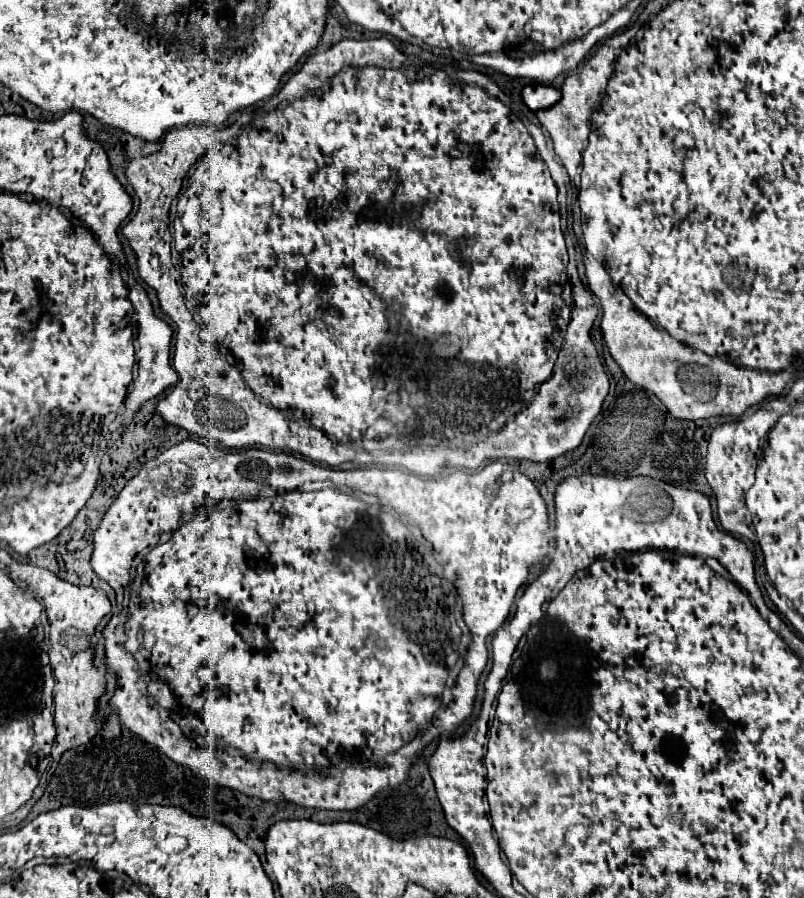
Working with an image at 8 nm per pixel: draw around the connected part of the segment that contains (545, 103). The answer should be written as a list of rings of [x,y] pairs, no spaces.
[[[528,85],[522,89],[522,99],[530,111],[540,111],[560,101],[560,91],[546,85]]]

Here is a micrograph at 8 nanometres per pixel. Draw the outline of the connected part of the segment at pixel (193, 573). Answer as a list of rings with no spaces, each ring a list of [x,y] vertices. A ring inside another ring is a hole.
[[[186,439],[186,441],[178,443],[176,447],[170,447],[168,451],[160,453],[156,459],[150,459],[150,461],[140,469],[140,473],[138,473],[136,477],[132,477],[132,479],[126,483],[126,487],[120,491],[120,497],[116,497],[116,501],[108,507],[106,515],[104,515],[104,517],[102,517],[102,521],[100,521],[100,527],[98,527],[98,529],[96,529],[96,533],[94,533],[94,553],[92,553],[92,561],[90,561],[90,563],[92,563],[92,569],[94,569],[94,573],[96,573],[100,579],[104,579],[104,581],[106,581],[106,583],[116,591],[118,599],[120,599],[120,601],[124,601],[124,613],[126,613],[126,603],[128,603],[128,597],[124,595],[124,591],[126,591],[128,583],[132,581],[132,577],[130,577],[130,573],[128,573],[132,559],[134,559],[134,557],[136,557],[136,553],[140,553],[144,547],[154,547],[154,545],[158,543],[158,539],[160,539],[160,535],[162,535],[162,533],[174,531],[174,529],[178,527],[178,521],[180,521],[182,513],[192,513],[192,511],[196,511],[196,507],[202,507],[202,505],[206,505],[206,507],[214,507],[220,499],[236,499],[236,497],[256,495],[264,485],[270,485],[270,487],[272,487],[272,489],[276,489],[276,491],[288,491],[288,493],[282,493],[282,495],[276,495],[276,497],[254,497],[254,499],[246,499],[246,501],[242,501],[242,503],[238,505],[238,509],[224,509],[224,511],[220,511],[220,509],[204,509],[204,511],[198,511],[190,521],[182,523],[182,525],[172,533],[170,541],[166,541],[166,543],[158,543],[152,551],[148,551],[148,553],[144,555],[144,559],[142,559],[142,561],[140,561],[140,565],[136,567],[136,575],[134,575],[134,581],[132,581],[132,585],[130,585],[130,603],[128,603],[128,619],[126,619],[126,625],[124,625],[124,619],[110,619],[110,621],[108,621],[108,625],[104,627],[104,639],[106,639],[106,643],[104,643],[104,657],[106,657],[106,659],[104,659],[104,663],[106,663],[108,671],[112,671],[112,673],[116,675],[116,679],[118,679],[118,687],[116,687],[116,691],[114,691],[112,699],[108,701],[108,705],[118,713],[120,723],[122,723],[128,731],[132,731],[132,733],[140,735],[144,741],[148,741],[150,745],[154,745],[160,753],[168,755],[168,759],[172,759],[174,763],[188,767],[192,773],[196,773],[196,775],[200,775],[200,777],[204,777],[204,779],[216,781],[218,785],[228,787],[228,789],[232,789],[232,791],[240,791],[240,793],[244,793],[244,795],[248,795],[248,797],[258,797],[258,799],[262,799],[262,801],[270,801],[270,803],[282,803],[282,799],[284,799],[284,801],[288,801],[288,803],[294,803],[294,805],[298,805],[298,807],[308,807],[308,809],[354,811],[354,809],[364,807],[364,805],[366,805],[366,803],[368,803],[376,793],[386,791],[386,789],[388,789],[388,791],[392,791],[392,789],[396,789],[398,785],[402,785],[402,783],[408,779],[408,773],[410,773],[412,761],[410,761],[410,759],[406,759],[406,757],[394,755],[394,753],[396,753],[404,743],[412,741],[418,733],[424,733],[424,731],[428,729],[430,721],[434,719],[434,715],[436,719],[434,719],[432,727],[430,727],[430,729],[428,729],[428,733],[426,733],[426,735],[428,735],[428,737],[432,737],[432,739],[434,739],[434,737],[438,737],[438,735],[450,735],[452,731],[458,731],[458,729],[464,725],[464,721],[472,715],[472,711],[474,711],[474,699],[476,699],[476,695],[478,695],[478,679],[480,679],[480,675],[482,675],[482,671],[484,671],[484,667],[486,667],[486,659],[488,659],[488,653],[486,653],[486,637],[491,633],[494,633],[494,631],[504,623],[504,619],[506,619],[506,617],[508,617],[508,613],[510,613],[512,599],[514,599],[516,591],[526,583],[526,579],[528,579],[528,575],[530,575],[530,569],[532,569],[532,567],[538,567],[538,565],[544,565],[544,563],[546,563],[546,559],[548,559],[548,547],[550,547],[550,537],[548,537],[548,533],[550,533],[550,523],[548,523],[548,509],[546,509],[546,503],[544,503],[544,499],[542,499],[540,491],[534,487],[534,483],[532,483],[524,473],[520,473],[520,471],[510,471],[508,463],[502,462],[502,459],[486,459],[484,463],[480,463],[480,467],[478,467],[478,469],[468,469],[468,467],[460,467],[460,469],[456,469],[456,467],[454,467],[454,471],[453,468],[445,470],[445,467],[442,469],[440,468],[443,465],[436,465],[436,473],[439,471],[438,475],[420,475],[420,473],[418,473],[418,455],[420,455],[420,453],[432,453],[434,449],[436,449],[436,463],[442,463],[442,457],[444,457],[444,451],[442,451],[442,449],[460,449],[460,447],[440,447],[440,445],[436,445],[436,447],[418,447],[418,445],[416,445],[416,447],[408,447],[408,449],[396,449],[396,451],[390,451],[390,449],[374,449],[374,451],[354,449],[354,451],[362,451],[362,453],[372,455],[372,459],[374,459],[374,461],[372,461],[372,463],[344,461],[344,463],[340,463],[338,467],[330,467],[330,465],[326,465],[326,463],[318,464],[306,461],[306,459],[300,459],[300,457],[294,457],[294,455],[290,455],[290,453],[286,453],[286,451],[272,451],[272,449],[260,449],[260,447],[250,447],[250,449],[240,449],[240,451],[228,451],[228,449],[216,449],[216,447],[212,447],[212,445],[206,445],[206,443],[200,443],[200,441],[194,441],[194,439]],[[416,535],[424,535],[424,537],[432,543],[432,547],[436,547],[436,551],[440,551],[440,553],[442,553],[442,557],[444,557],[444,559],[454,567],[454,571],[456,571],[456,587],[454,587],[454,583],[452,583],[452,581],[448,581],[448,579],[444,577],[444,567],[436,561],[436,557],[434,557],[434,549],[432,549],[428,543],[420,543],[420,541],[416,541]],[[458,593],[460,593],[460,597],[462,597],[462,601],[464,601],[464,621],[466,621],[466,625],[468,625],[468,629],[470,629],[472,645],[468,647],[468,653],[466,653],[466,667],[462,667],[462,671],[460,671],[460,675],[458,675],[458,679],[456,679],[456,687],[452,689],[452,693],[454,693],[454,703],[449,704],[444,710],[436,713],[436,711],[442,707],[442,693],[444,693],[446,683],[448,683],[448,671],[450,671],[450,667],[454,667],[454,665],[458,663],[458,659],[460,659],[460,655],[458,655],[458,643],[460,643],[460,639],[462,639],[462,629],[458,627],[458,623],[456,623],[456,615],[454,615],[454,607],[456,607],[456,603],[458,603]],[[136,663],[138,663],[138,667],[140,667],[140,677],[146,681],[146,693],[148,693],[148,697],[152,699],[152,703],[154,703],[156,707],[166,709],[166,711],[170,713],[170,717],[172,717],[172,715],[176,715],[176,713],[180,713],[182,710],[190,710],[190,712],[198,714],[199,718],[204,721],[204,739],[206,739],[206,737],[210,737],[210,735],[214,735],[214,737],[216,737],[216,741],[218,741],[220,745],[226,745],[226,747],[230,747],[230,749],[234,749],[234,751],[240,751],[244,757],[240,757],[240,755],[230,755],[228,751],[220,749],[216,743],[214,743],[214,745],[206,745],[206,747],[198,747],[194,741],[190,741],[190,739],[180,731],[180,727],[178,727],[174,721],[170,721],[170,719],[162,717],[162,715],[158,713],[158,709],[156,709],[156,707],[150,707],[150,705],[148,705],[148,697],[146,697],[146,693],[144,693],[144,687],[142,687],[142,683],[140,683],[138,671],[136,671],[136,669],[138,669],[138,667],[136,667]],[[340,749],[360,749],[360,751],[370,751],[370,753],[372,753],[374,757],[378,757],[378,759],[384,759],[384,757],[388,757],[388,755],[394,755],[394,761],[392,761],[388,767],[384,767],[384,769],[378,769],[378,767],[368,767],[368,769],[364,769],[364,766],[359,765],[356,767],[350,766],[348,769],[340,771],[340,769],[334,769],[334,767],[332,767],[332,769],[328,769],[330,777],[314,775],[314,772],[320,771],[319,769],[330,767],[330,759],[328,759],[328,755],[330,755],[330,753],[338,753]]]

